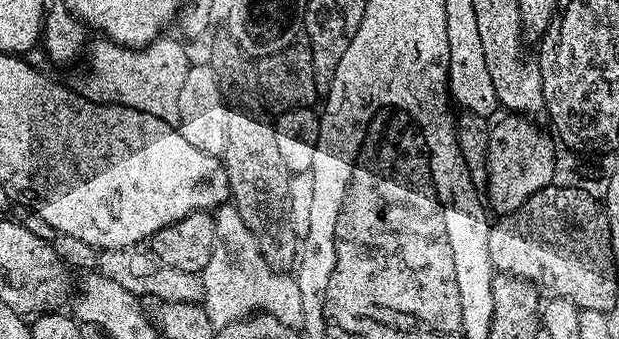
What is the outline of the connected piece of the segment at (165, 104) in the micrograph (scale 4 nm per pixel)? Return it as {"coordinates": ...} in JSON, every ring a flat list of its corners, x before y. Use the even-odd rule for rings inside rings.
{"coordinates":[[159,35,145,48,130,48,107,39,93,40,88,47,90,78,86,81,86,89,84,88,85,96,102,103,132,107,136,111,156,115,156,119,164,119,164,123,177,126,180,119,180,91,184,88,184,79,188,76,192,58,186,54,186,49,180,42,165,36]]}

